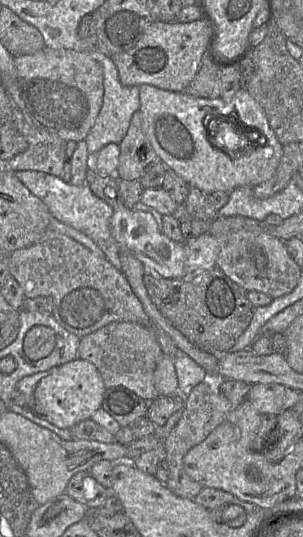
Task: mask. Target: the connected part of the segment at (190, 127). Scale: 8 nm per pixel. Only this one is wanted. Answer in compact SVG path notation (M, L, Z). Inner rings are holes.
M149 84L139 86L140 112L142 114L143 131L151 142L159 160L163 164L182 177L190 187L196 187L205 193L211 194L215 191L228 191L238 187L256 187L261 183L271 179L279 165L283 145L277 139L274 130L269 125L265 111L262 106L249 94L245 87L241 87L230 101L222 98L201 98L190 96L184 92L167 91ZM210 113L209 122L214 116L220 119L229 118L230 114L237 116L245 124L240 123L244 129L254 130L246 133L249 140L248 151L233 149L230 146L215 147L207 140L207 135L215 139L215 133L210 133L209 123L207 131L204 126L204 117Z

